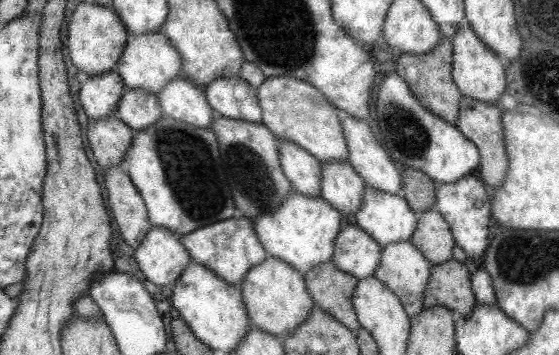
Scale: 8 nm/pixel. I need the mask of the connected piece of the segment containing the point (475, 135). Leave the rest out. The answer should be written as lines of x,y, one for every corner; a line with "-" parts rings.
461,96
459,107
460,115
457,116
455,126
479,150
480,167
477,175
481,176
481,181
484,181
485,185
489,185
490,189
493,190
499,184
503,184
505,176
508,175
508,153
505,150
502,111
494,105
467,96

